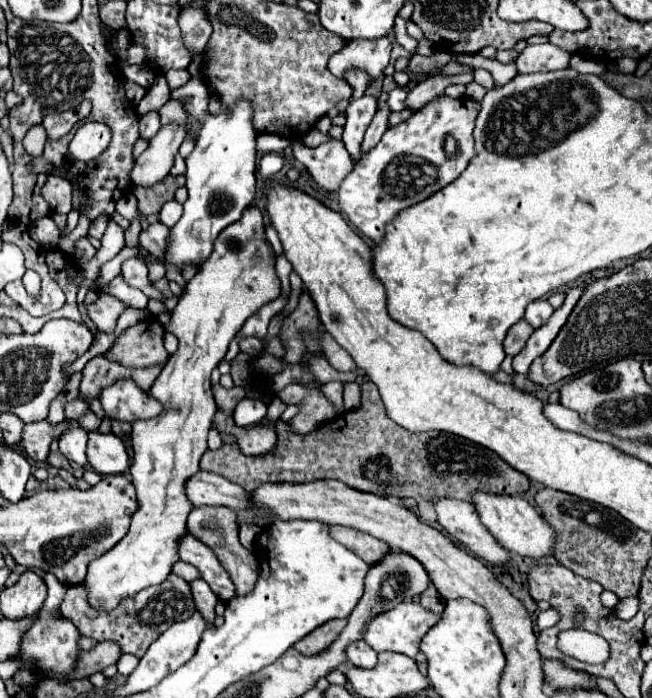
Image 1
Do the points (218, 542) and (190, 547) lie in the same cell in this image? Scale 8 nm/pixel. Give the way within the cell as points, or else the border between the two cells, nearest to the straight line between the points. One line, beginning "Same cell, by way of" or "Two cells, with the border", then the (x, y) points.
Two cells, with the border (188, 534), (202, 541), (204, 545), (207, 545), (214, 552), (214, 555), (216, 555), (222, 567), (228, 572), (232, 583), (235, 585), (236, 596)

